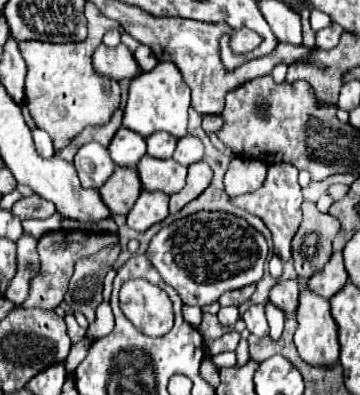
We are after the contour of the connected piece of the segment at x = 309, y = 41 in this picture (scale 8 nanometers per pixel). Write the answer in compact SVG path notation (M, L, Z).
M301 17L301 23L303 23L303 45L307 47L315 47L315 35L317 31L311 29L311 23L309 23L309 17Z

